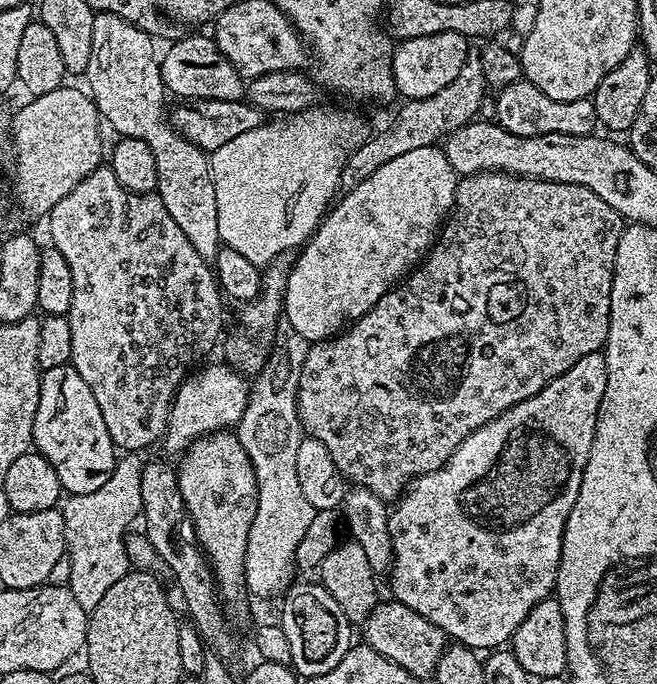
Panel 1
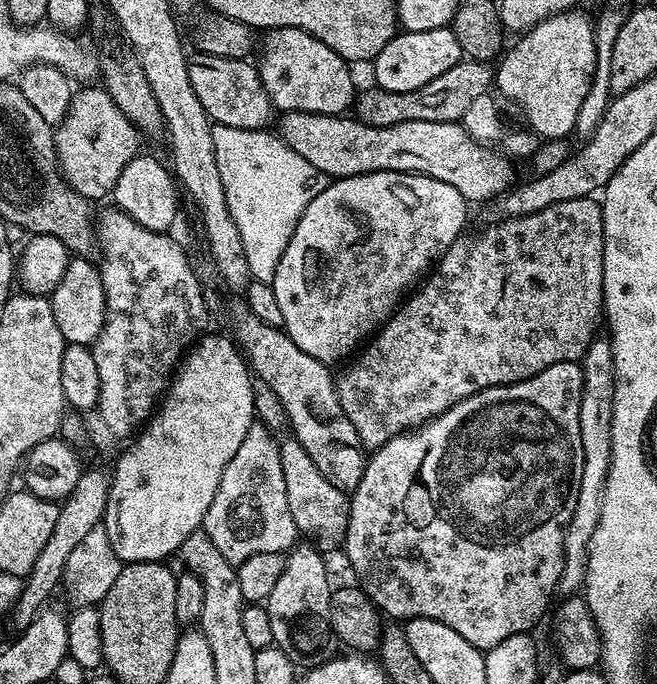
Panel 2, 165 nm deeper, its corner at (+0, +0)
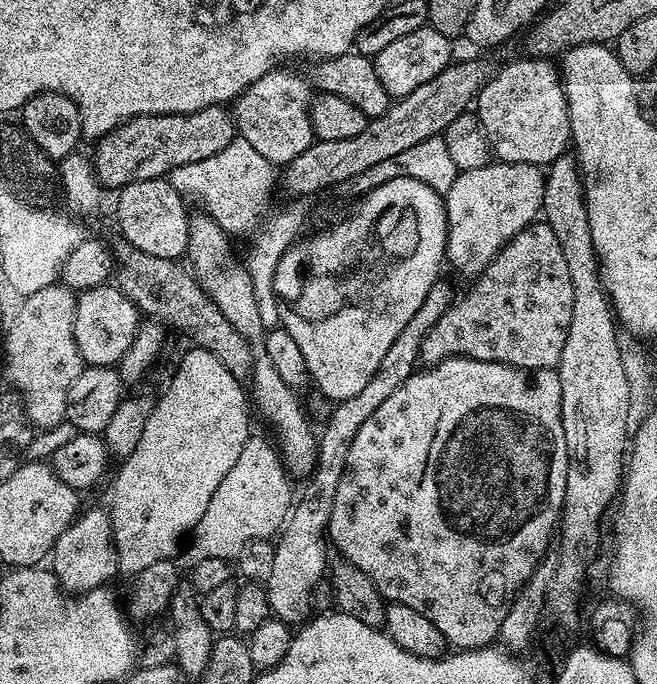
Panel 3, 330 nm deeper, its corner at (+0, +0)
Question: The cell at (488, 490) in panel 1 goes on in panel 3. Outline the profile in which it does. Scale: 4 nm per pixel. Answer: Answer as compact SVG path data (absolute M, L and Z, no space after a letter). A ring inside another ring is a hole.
M450 356L422 370L416 370L409 380L382 406L363 422L350 445L344 472L334 494L334 510L330 510L328 538L333 549L348 560L384 595L385 601L410 606L422 618L430 618L456 650L489 647L499 637L512 599L550 551L554 533L561 522L566 494L566 430L562 430L562 382L556 368L512 368L489 360L471 360L468 356Z

